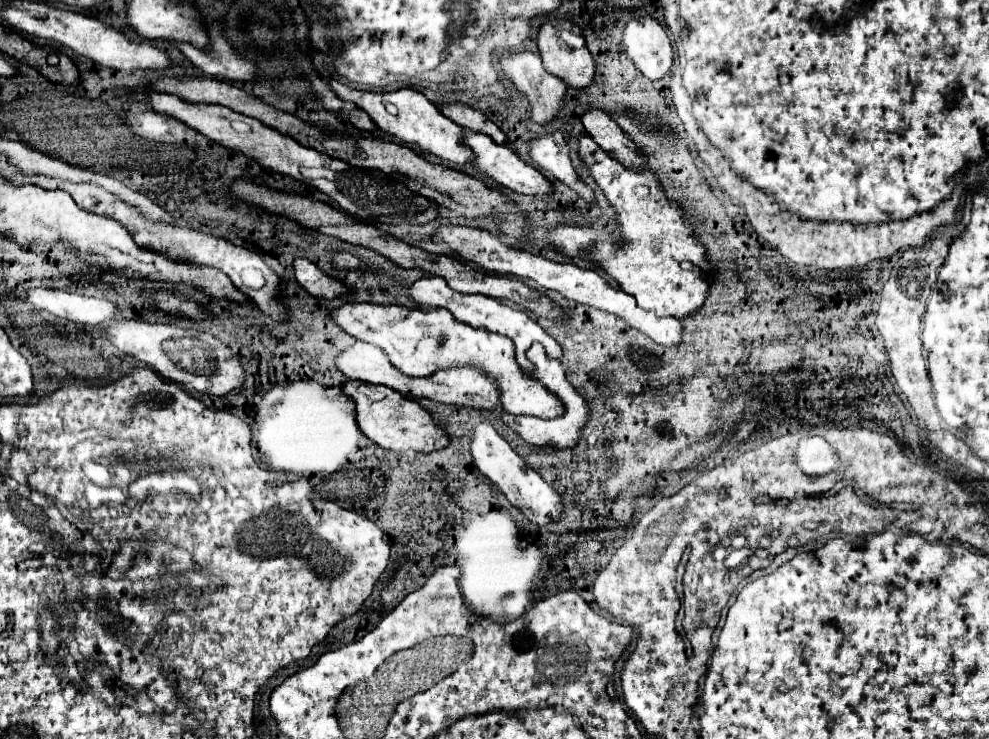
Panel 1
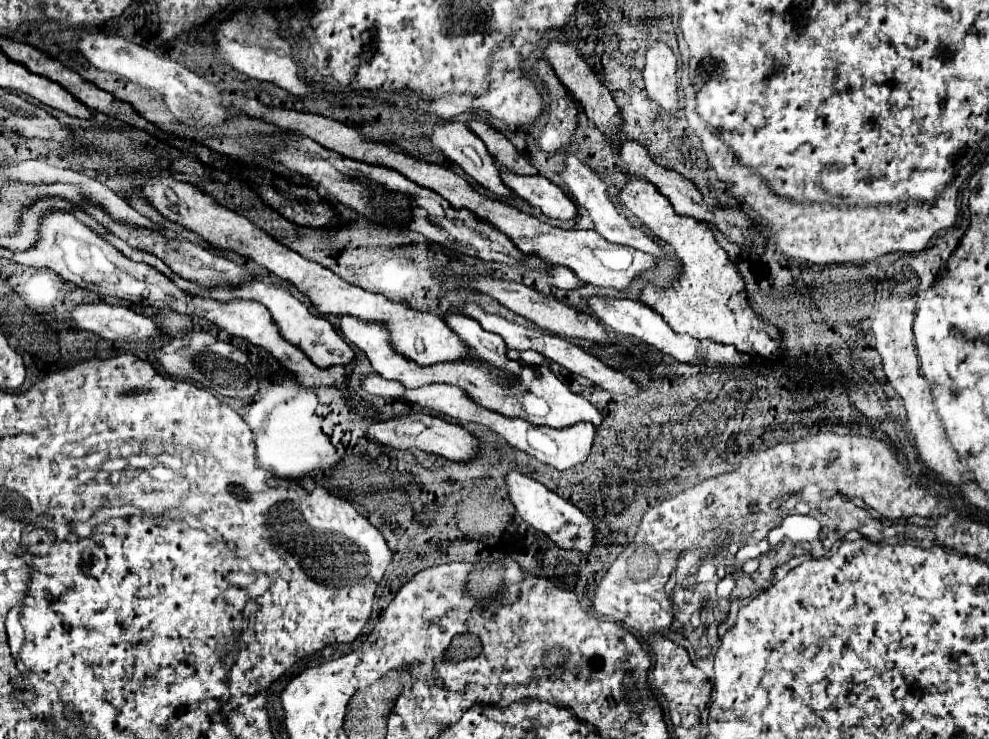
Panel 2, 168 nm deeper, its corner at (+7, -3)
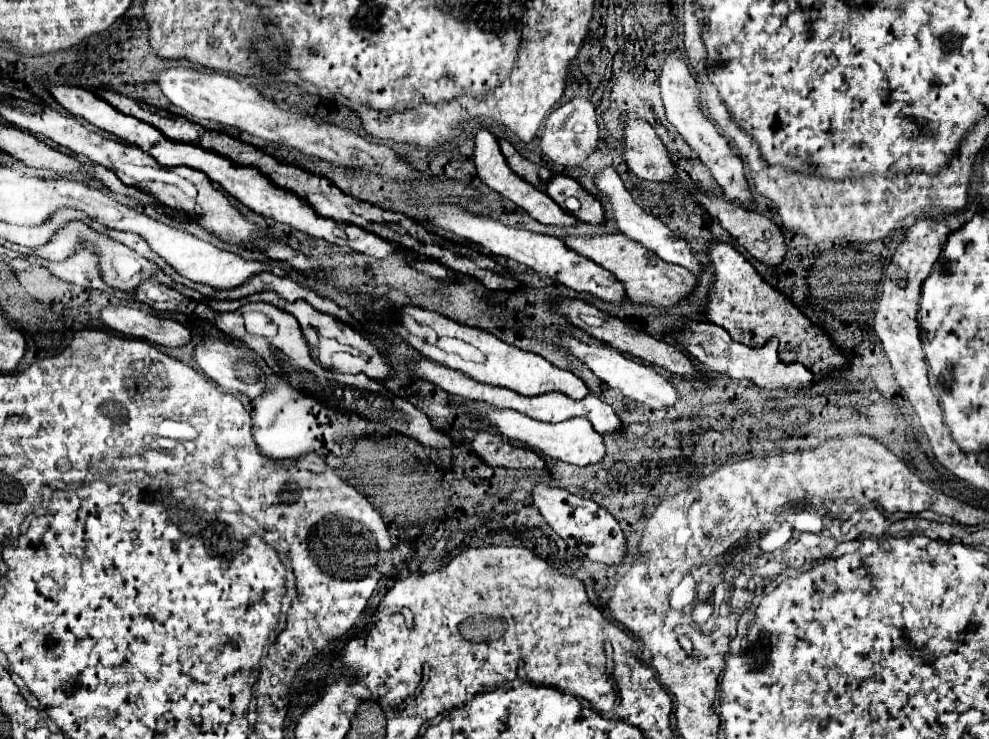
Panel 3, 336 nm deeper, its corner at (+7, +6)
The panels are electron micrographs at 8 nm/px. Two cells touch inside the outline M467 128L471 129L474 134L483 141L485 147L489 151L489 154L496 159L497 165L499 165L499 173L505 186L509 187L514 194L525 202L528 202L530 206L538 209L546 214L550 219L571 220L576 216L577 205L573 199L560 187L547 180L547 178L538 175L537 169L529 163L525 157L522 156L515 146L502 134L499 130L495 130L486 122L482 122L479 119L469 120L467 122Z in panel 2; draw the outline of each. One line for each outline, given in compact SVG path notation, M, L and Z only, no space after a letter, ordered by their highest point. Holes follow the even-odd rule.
M479 119L469 120L467 128L483 141L489 154L496 159L499 166L512 171L514 174L534 176L538 175L537 169L522 156L515 146L499 130L495 130L486 122Z
M499 166L505 186L530 206L546 214L550 219L571 220L576 216L577 205L560 187L541 175L514 174Z

